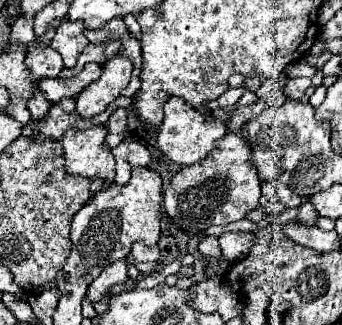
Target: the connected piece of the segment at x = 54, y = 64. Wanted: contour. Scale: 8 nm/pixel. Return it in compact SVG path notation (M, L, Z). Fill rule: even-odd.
M29 46L25 54L25 66L37 78L57 78L63 62L61 54L51 46Z

